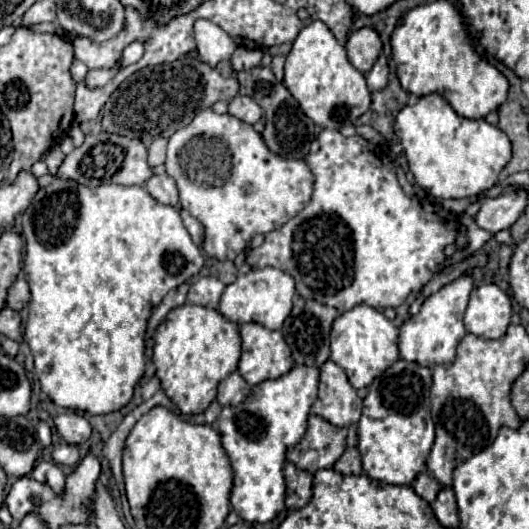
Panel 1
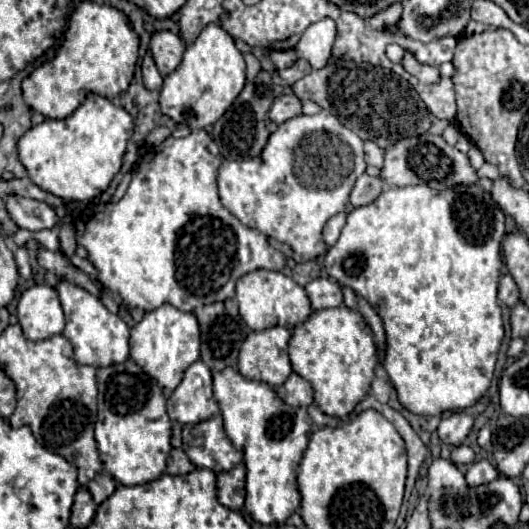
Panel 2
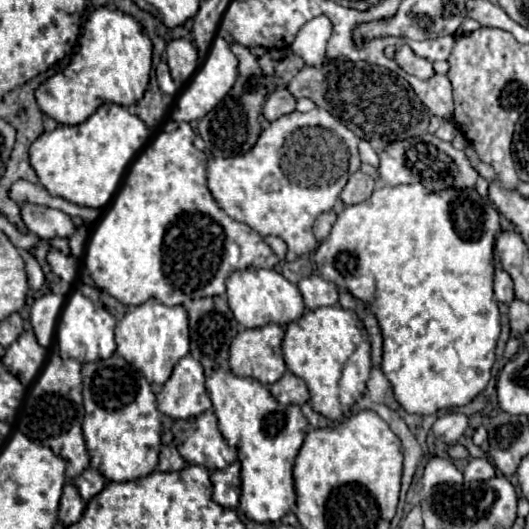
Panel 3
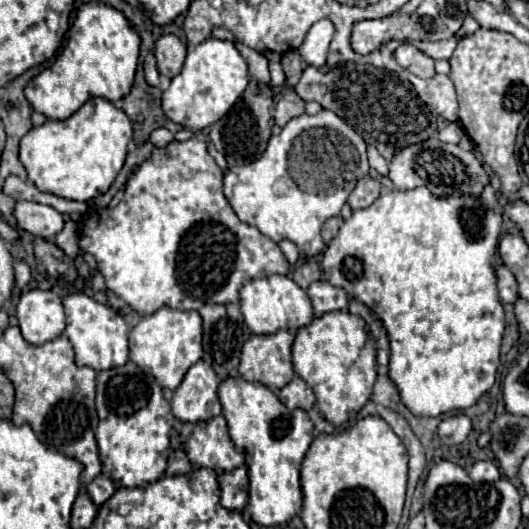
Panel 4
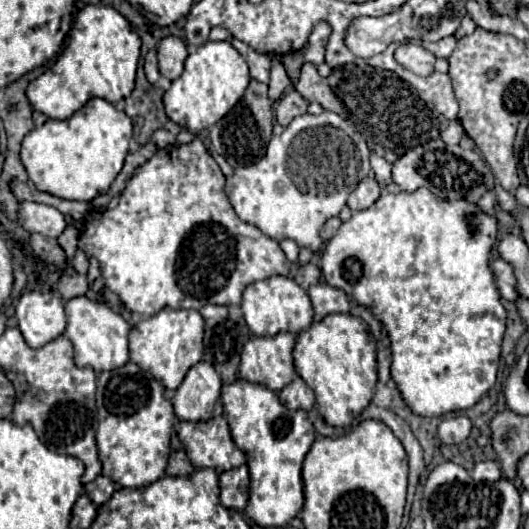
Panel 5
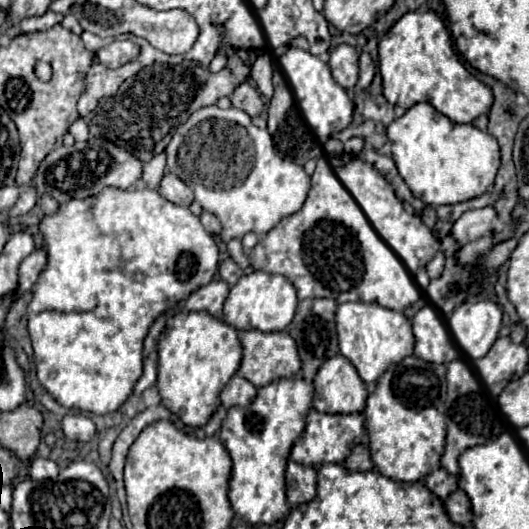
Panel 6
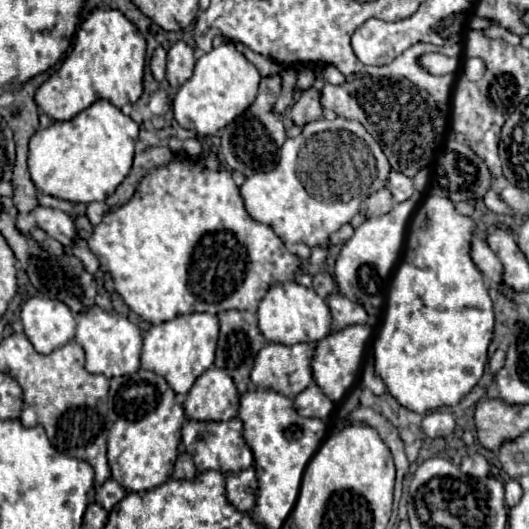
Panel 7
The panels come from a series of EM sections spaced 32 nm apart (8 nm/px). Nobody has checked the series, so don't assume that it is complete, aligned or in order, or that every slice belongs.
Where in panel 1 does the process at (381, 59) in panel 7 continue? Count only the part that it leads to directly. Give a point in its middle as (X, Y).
(86, 10)

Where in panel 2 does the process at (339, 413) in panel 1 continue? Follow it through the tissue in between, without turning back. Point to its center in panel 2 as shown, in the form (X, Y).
(193, 403)

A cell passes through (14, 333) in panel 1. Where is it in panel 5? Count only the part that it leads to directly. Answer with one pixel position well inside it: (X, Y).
(527, 309)

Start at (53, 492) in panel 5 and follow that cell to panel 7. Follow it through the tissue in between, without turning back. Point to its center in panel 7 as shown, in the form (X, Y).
(4, 514)

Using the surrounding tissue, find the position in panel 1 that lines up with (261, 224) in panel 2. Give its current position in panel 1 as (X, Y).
(267, 224)

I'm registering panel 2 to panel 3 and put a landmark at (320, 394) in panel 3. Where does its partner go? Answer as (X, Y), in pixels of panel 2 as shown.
(326, 397)

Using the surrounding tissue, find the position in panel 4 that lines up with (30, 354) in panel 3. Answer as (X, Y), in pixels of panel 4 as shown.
(15, 347)

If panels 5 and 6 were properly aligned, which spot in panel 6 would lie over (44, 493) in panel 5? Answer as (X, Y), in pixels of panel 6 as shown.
(500, 484)

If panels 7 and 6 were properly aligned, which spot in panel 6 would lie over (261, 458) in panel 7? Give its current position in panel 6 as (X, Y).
(282, 451)

